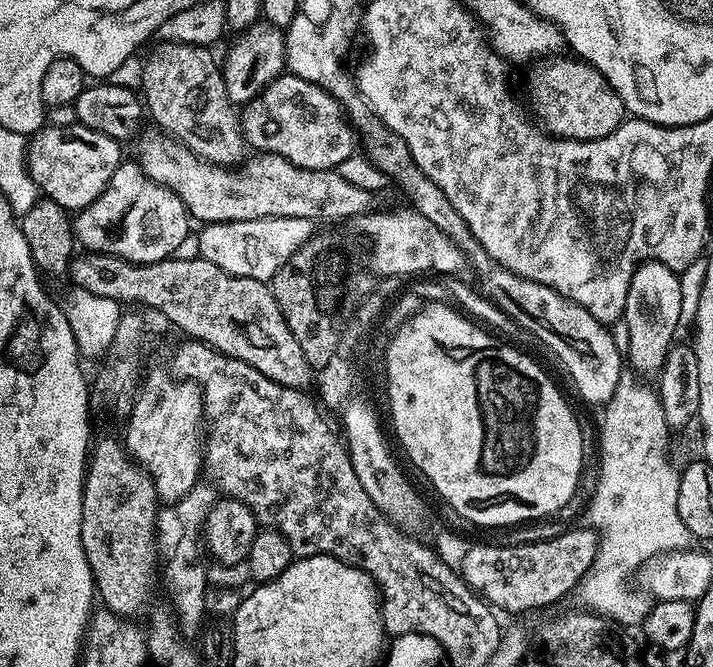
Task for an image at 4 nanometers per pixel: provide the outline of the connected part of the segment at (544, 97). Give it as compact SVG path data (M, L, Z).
M560 55L537 59L528 72L528 104L535 123L562 140L606 138L626 119L622 98L597 68L571 55Z

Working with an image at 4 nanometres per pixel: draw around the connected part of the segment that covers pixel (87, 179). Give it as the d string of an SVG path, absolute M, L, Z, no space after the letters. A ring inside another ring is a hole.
M82 123L54 128L45 126L31 137L27 145L27 167L39 191L47 199L58 202L66 210L90 206L114 178L114 170L122 162L121 145L98 130L90 130Z

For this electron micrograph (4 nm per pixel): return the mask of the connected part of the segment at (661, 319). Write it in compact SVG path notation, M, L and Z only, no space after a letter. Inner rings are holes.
M656 260L647 261L632 273L632 281L624 299L624 315L622 319L630 330L630 338L626 345L626 360L639 373L659 373L667 356L668 349L674 343L674 326L678 324L681 311L681 291L679 275Z

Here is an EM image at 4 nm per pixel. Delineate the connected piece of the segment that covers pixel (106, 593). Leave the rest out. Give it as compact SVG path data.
M104 436L93 443L84 473L82 494L82 550L92 571L95 595L105 609L116 616L136 618L148 608L156 592L158 576L158 543L156 535L156 513L158 497L152 476L142 465L132 459L127 447L112 436Z

